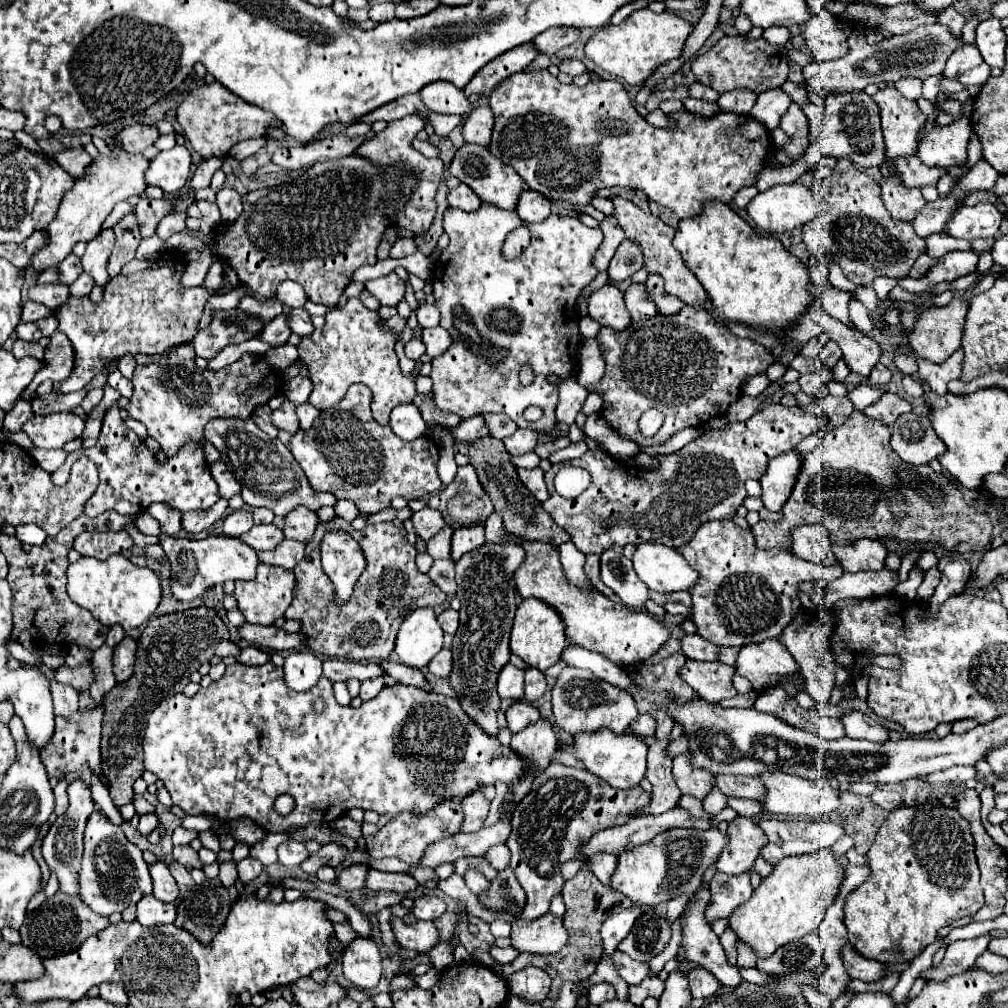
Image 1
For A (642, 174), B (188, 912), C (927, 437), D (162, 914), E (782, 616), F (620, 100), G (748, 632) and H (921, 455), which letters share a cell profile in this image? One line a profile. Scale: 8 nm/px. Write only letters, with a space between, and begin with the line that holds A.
A F
B
C H
D
E G

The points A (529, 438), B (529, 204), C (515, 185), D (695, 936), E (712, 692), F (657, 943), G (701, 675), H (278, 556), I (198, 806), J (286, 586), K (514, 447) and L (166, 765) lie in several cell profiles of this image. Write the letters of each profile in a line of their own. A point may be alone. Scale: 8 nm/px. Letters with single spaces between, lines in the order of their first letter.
A K
B
C
D
E G
F
H
I L
J

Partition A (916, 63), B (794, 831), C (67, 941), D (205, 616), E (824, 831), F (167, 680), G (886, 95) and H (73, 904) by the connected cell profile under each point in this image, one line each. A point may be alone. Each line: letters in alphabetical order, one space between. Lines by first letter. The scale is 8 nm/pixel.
A
B E
C H
D F
G

